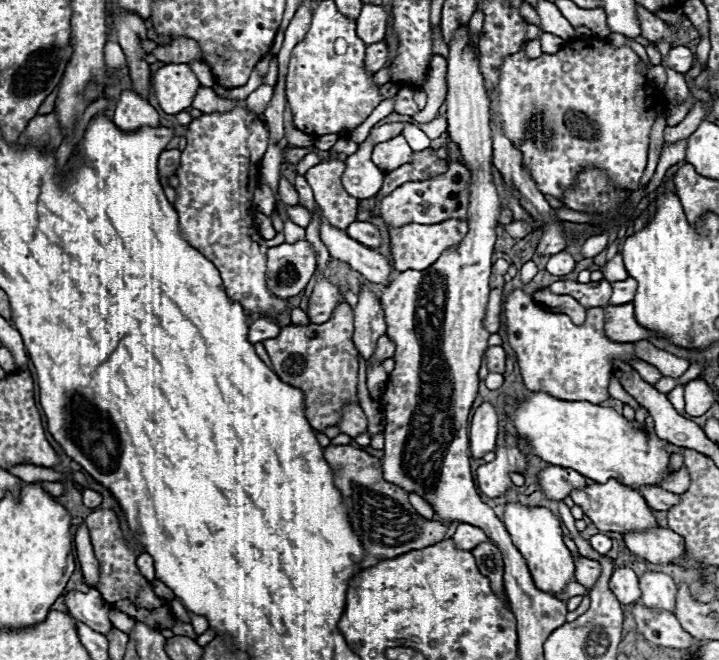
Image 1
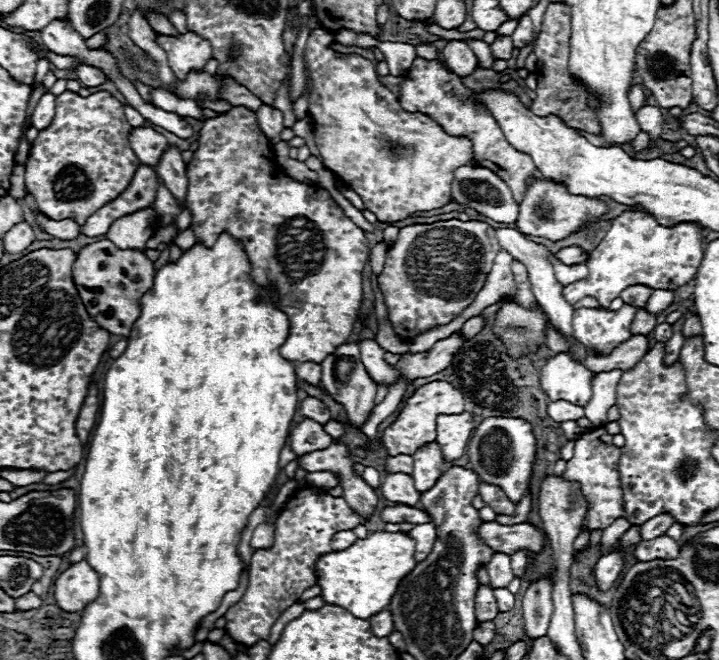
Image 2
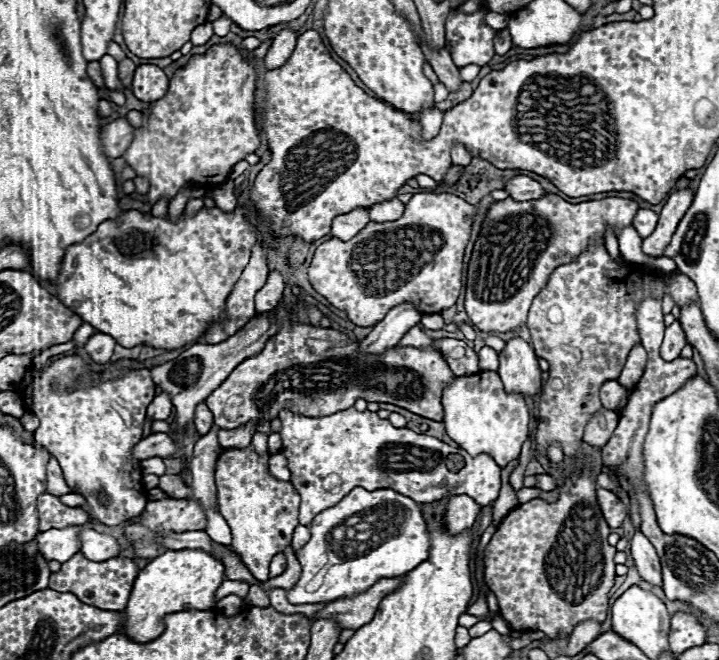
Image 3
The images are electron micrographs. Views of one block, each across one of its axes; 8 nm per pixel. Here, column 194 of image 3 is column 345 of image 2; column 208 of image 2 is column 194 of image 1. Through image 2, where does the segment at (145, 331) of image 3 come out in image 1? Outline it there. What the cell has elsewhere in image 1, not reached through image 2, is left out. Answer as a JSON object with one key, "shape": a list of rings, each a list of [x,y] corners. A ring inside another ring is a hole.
{"shape":[[[238,102],[228,112],[208,112],[194,118],[186,140],[188,146],[182,150],[180,166],[176,168],[178,188],[174,202],[184,238],[214,262],[232,302],[240,302],[244,312],[278,318],[286,310],[288,300],[274,296],[266,284],[268,246],[254,224],[252,204],[252,194],[260,180],[258,166],[268,146],[264,116],[250,112]]]}

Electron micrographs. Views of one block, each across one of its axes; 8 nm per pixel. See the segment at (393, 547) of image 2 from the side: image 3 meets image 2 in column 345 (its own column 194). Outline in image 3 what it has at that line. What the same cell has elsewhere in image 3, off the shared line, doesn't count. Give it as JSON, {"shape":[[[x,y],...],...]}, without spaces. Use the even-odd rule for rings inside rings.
{"shape":[[[166,550],[156,556],[148,566],[144,566],[130,592],[128,604],[120,610],[120,630],[132,640],[154,640],[164,632],[164,618],[168,612],[188,610],[188,608],[214,608],[214,592],[224,580],[224,566],[202,550]]]}

